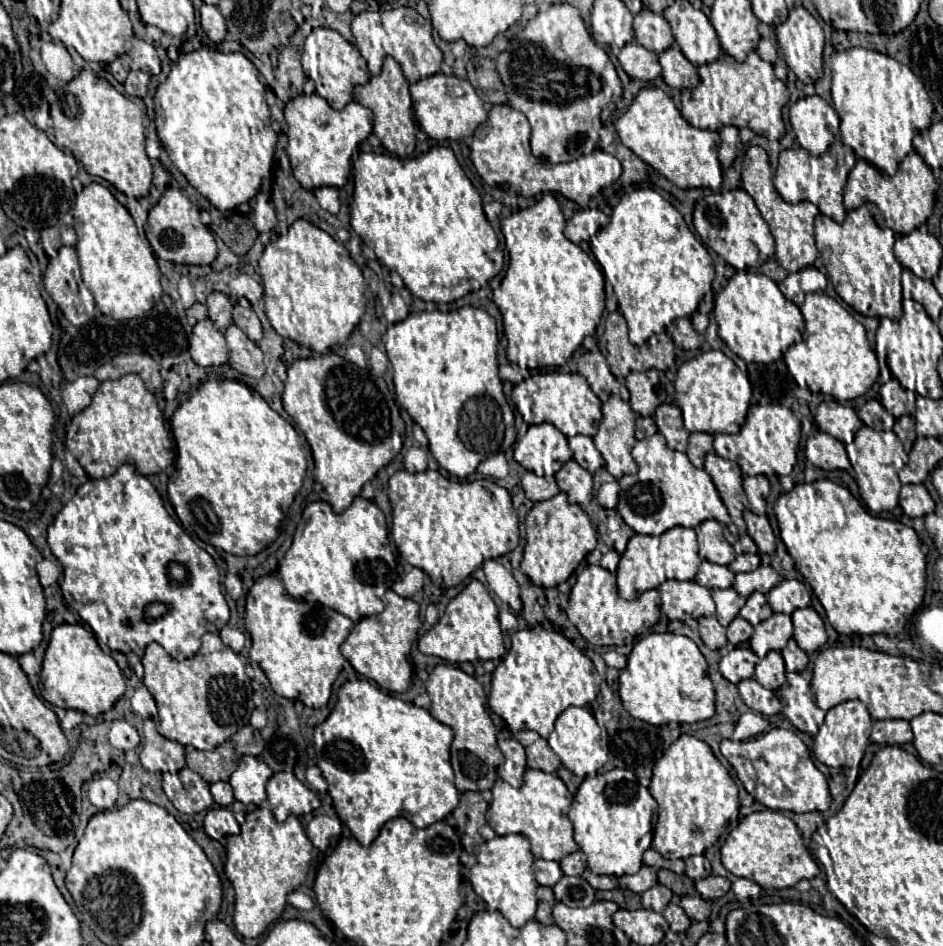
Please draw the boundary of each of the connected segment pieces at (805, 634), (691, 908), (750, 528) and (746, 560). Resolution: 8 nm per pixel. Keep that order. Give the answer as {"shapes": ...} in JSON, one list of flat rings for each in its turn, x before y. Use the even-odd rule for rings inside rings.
{"shapes":[[[811,606,795,610,791,614,791,618,793,618,793,626,795,626,793,638,799,642,801,650,817,652,827,642,827,632,825,632,823,620]],[[693,894,693,896,683,896,679,900,679,906,685,910,685,914,691,918,691,920,707,920,709,914,711,914,711,902,709,900,703,900,699,894]],[[745,510,743,518,747,522,747,534,753,538,759,552,773,554,775,552,775,534,771,530,767,516,757,516,751,510]],[[741,554,729,564,729,568,733,572,753,572,757,566,759,566,759,556,757,554]]]}

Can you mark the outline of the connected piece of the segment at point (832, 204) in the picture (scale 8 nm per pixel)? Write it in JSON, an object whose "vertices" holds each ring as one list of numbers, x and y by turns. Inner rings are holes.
{"vertices":[[833,142,829,150,821,156,811,156,803,148,787,148,779,154,779,168,775,172,775,188,785,202,797,204,803,200,813,202,825,216,833,218,835,222,843,222,845,206,843,206,843,188,847,182,849,168,845,164,841,142]]}

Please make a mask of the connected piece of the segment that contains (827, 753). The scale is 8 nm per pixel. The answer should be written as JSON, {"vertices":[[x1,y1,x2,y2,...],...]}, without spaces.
{"vertices":[[847,700,835,708,831,708,825,716,823,726,819,728,817,736,815,736,815,744,813,744,813,754,819,762,823,762,825,766,833,766,833,768,857,768,863,752,869,744,869,736,871,736,871,716,867,706,861,700]]}

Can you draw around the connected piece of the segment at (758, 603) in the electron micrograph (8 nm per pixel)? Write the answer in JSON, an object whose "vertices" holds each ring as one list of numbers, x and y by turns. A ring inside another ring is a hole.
{"vertices":[[763,592,751,594,751,596,747,598,747,604,745,604,745,606,741,608,741,612,739,612,739,616,745,618,747,622,751,622,753,626,757,626,761,620,769,618,771,614,773,614,773,610,771,610,771,606,767,604,767,598,765,598]]}

